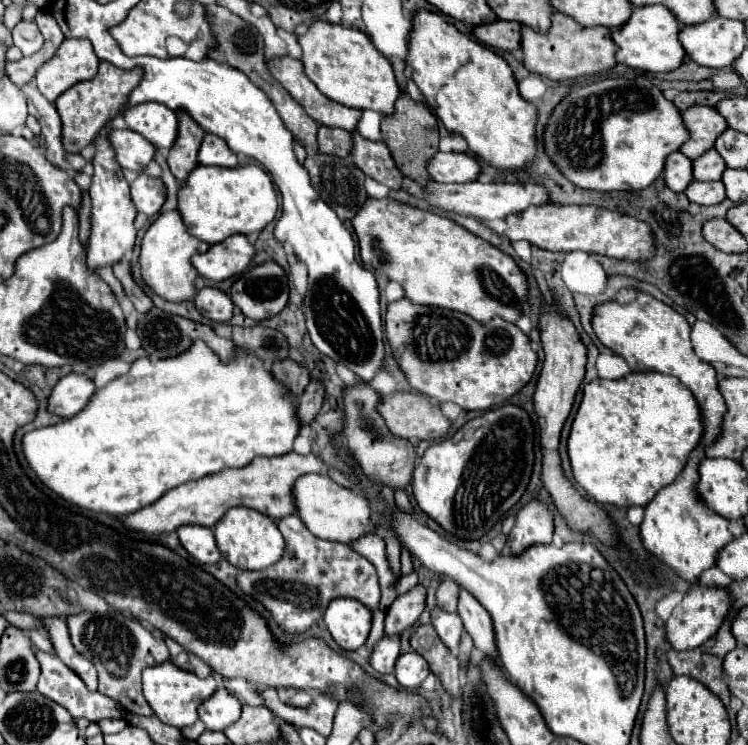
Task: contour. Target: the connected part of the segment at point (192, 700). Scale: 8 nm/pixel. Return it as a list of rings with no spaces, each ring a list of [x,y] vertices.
[[[162,663],[156,667],[148,667],[142,673],[142,683],[144,683],[144,697],[150,703],[150,707],[154,709],[156,717],[166,723],[166,725],[174,725],[178,729],[182,727],[190,727],[198,721],[198,707],[202,705],[202,701],[210,699],[216,691],[216,683],[212,677],[200,679],[190,671],[182,671],[176,665]]]

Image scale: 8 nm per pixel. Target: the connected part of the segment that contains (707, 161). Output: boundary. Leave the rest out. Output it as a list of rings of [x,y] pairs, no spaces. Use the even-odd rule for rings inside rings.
[[[716,149],[706,151],[694,161],[694,179],[696,181],[718,181],[726,169],[724,159]]]

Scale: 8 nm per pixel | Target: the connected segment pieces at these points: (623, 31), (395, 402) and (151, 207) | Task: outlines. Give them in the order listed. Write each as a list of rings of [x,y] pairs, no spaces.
[[[664,5],[636,7],[624,25],[612,29],[612,41],[618,45],[616,61],[628,67],[652,71],[652,73],[658,73],[658,71],[666,73],[670,69],[676,69],[686,55],[678,41],[678,31],[680,31],[680,23]]]
[[[392,393],[382,395],[382,403],[378,407],[380,415],[384,417],[390,433],[404,437],[404,439],[418,439],[418,441],[440,441],[448,437],[452,421],[442,413],[440,403],[432,403],[428,397],[418,393]]]
[[[138,175],[136,181],[130,183],[130,189],[132,189],[134,207],[138,213],[144,213],[148,217],[154,217],[160,213],[166,199],[166,189],[160,179]]]

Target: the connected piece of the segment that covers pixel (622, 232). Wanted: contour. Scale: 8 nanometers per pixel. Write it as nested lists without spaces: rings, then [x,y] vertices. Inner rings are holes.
[[[530,205],[520,213],[512,213],[506,219],[508,229],[504,235],[510,241],[526,239],[528,243],[548,249],[548,251],[586,251],[600,253],[618,259],[630,261],[646,261],[652,257],[652,233],[644,221],[636,217],[620,215],[616,211],[608,211],[594,205]]]

